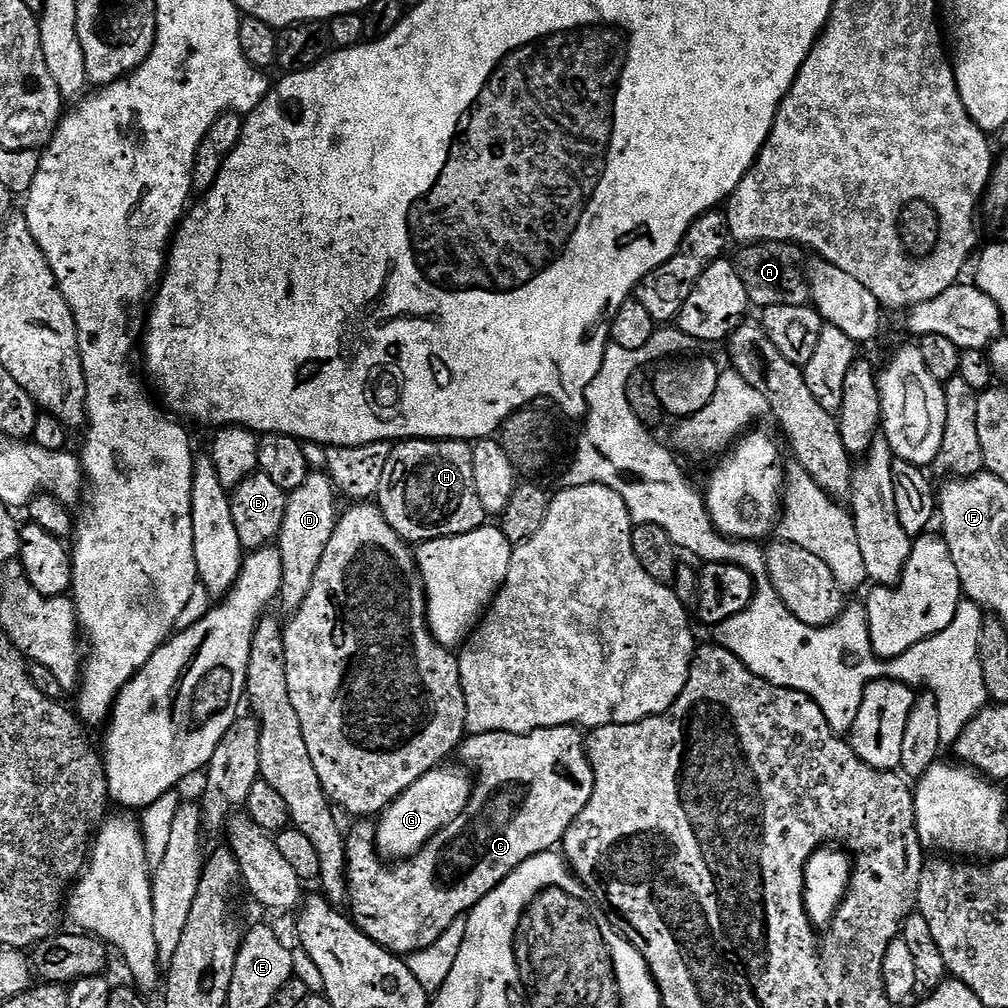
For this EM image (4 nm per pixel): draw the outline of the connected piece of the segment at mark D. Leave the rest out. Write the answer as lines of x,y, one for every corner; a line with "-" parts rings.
309,471
306,482
298,486
298,490
288,493
286,518
278,537
278,547
282,558
282,582
278,604
288,614
300,609
306,602
306,594
310,594
310,586
314,583
314,574
318,571
318,562
322,562
322,554
326,554
326,546
330,542
330,534
334,534
338,519
336,508
338,491
332,483
327,471

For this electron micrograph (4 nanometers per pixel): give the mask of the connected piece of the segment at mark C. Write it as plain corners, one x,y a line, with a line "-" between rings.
571,724
558,726
557,728
539,728
526,734
477,732
469,735
461,743
458,749
458,756
461,756
469,764
469,766
467,765
469,769
476,768
477,774
480,775
478,777
475,772
476,777
472,796
469,798
465,809
454,817
440,832
430,837
415,856
409,859
401,859
399,862
393,864
385,862
377,851
377,825
372,822
353,823
346,835
348,849
344,857
348,859
348,900
350,901
350,905
352,904
352,912
350,911
351,919
371,940
378,942
378,946
382,946
388,952
396,953
401,958
407,958
413,952
421,952
430,946
434,946
434,942
438,942
438,938
442,938
443,932
454,923
454,918
467,916
474,906
478,906
478,902
482,902
482,898
486,898
486,894
490,894
506,877
514,874
514,870
518,870
518,866
522,866
522,862
526,862
543,852
553,851
563,841
566,830
570,830
570,826
576,821
578,814
582,814
582,810
590,802
590,794
594,790
594,782
596,781
592,764
588,760
585,733

